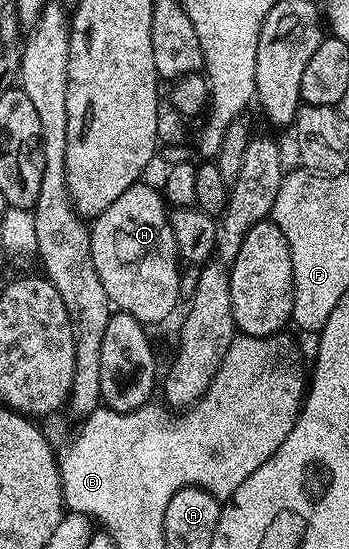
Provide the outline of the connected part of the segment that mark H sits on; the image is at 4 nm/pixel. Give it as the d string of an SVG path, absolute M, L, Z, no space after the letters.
M142 184L129 185L112 203L112 207L108 207L108 211L93 218L89 226L90 254L96 267L96 275L100 275L100 283L104 283L104 291L111 306L132 315L137 321L142 322L143 326L151 327L150 325L156 324L157 321L168 320L170 312L177 307L178 296L182 293L182 273L178 270L178 243L172 217L168 212L168 202L159 190L157 193L152 186Z

